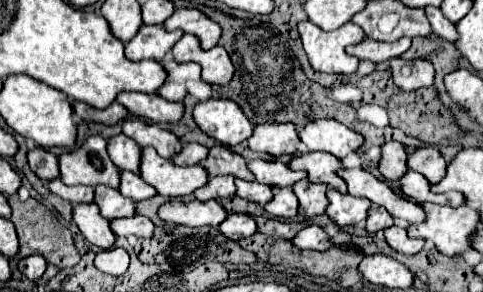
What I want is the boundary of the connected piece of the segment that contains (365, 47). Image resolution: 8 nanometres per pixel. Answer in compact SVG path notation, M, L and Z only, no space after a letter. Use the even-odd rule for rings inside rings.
M365 37L359 45L347 47L347 55L355 55L359 59L369 59L373 63L381 63L381 61L401 57L409 47L411 47L409 37L403 37L403 39L393 41L393 43L379 43L379 41L373 41L373 39Z

